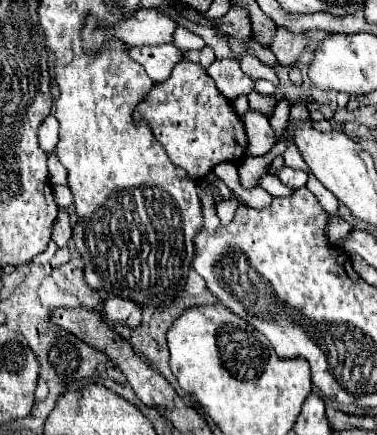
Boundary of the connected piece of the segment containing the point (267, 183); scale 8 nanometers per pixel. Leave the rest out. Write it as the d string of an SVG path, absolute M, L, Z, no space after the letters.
M273 174L261 176L261 178L257 180L257 184L259 184L263 190L267 190L269 194L273 194L273 196L291 196L291 194L293 194L293 190L287 188L287 186L283 186Z

